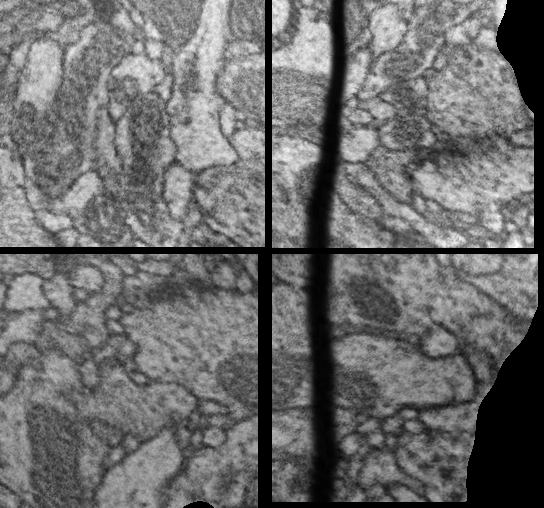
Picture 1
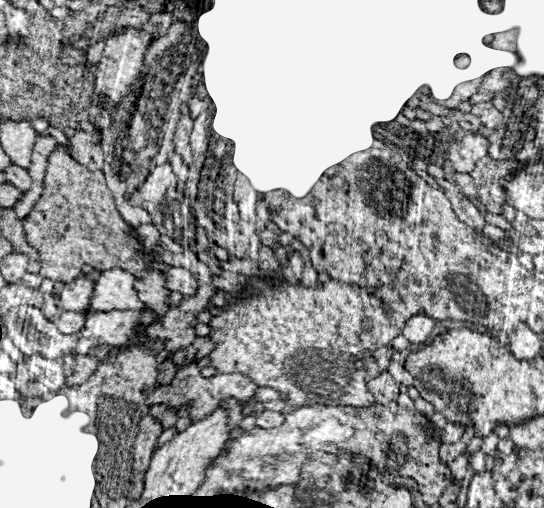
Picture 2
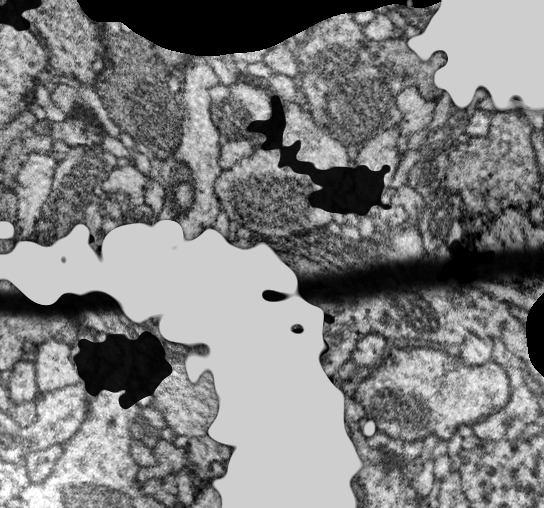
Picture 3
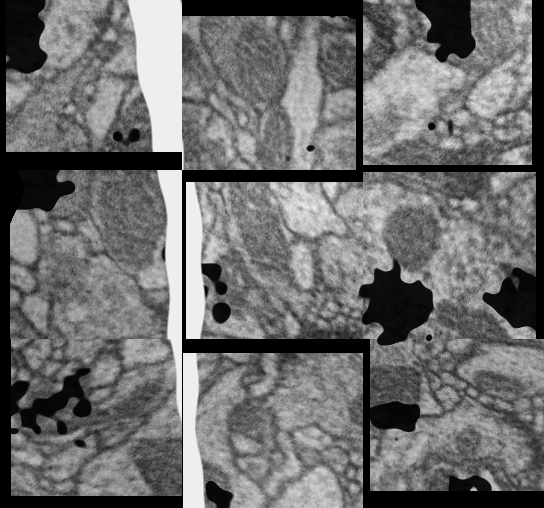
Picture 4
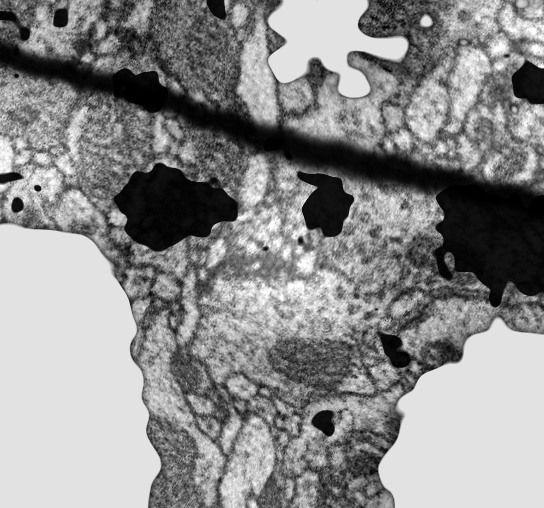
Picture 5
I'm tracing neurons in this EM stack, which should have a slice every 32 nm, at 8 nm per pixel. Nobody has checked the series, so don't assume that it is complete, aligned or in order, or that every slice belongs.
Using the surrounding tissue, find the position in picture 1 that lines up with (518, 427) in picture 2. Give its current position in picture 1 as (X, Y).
(431, 410)

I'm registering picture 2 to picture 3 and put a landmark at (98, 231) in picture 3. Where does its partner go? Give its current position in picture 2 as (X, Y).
(183, 108)

